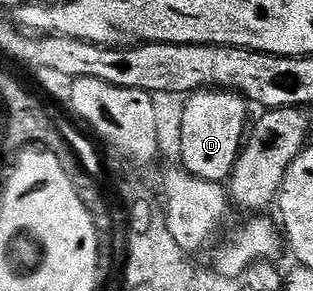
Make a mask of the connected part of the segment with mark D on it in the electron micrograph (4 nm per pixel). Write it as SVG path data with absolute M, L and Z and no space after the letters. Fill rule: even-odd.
M199 89L185 98L186 106L182 109L182 122L178 125L178 153L182 156L181 168L191 173L196 179L229 182L230 172L238 161L242 151L244 138L248 133L248 117L246 121L246 108L248 102L240 93L228 89Z

